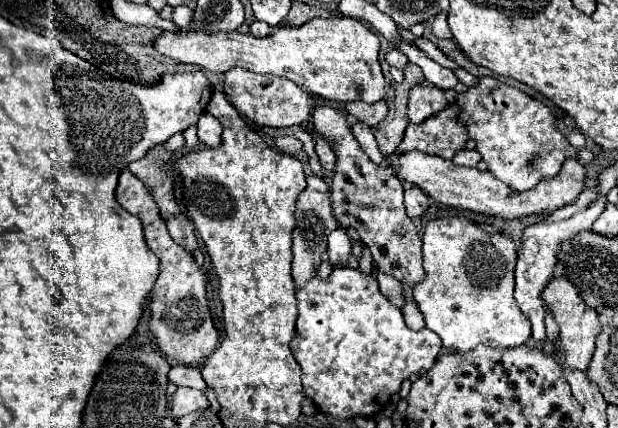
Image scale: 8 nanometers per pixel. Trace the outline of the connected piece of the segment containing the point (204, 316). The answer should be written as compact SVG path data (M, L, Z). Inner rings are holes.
M128 168L120 174L116 198L124 210L136 214L142 220L146 244L160 258L160 274L154 284L150 302L150 330L156 336L160 350L166 352L178 364L202 366L202 362L208 358L208 354L212 354L220 338L218 330L214 328L206 298L208 270L198 266L194 256L170 238L166 222L160 216L160 208L156 206L150 190Z

